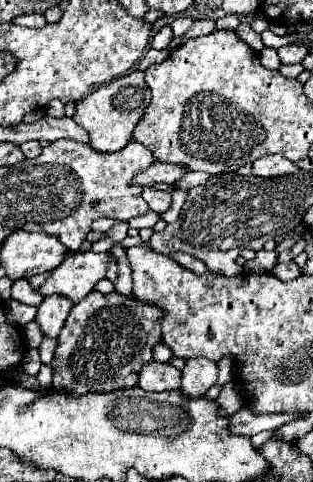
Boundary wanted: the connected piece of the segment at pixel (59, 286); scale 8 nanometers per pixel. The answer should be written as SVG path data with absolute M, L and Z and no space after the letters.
M68 252L60 266L56 266L48 280L38 288L38 294L50 296L60 294L64 298L70 298L70 302L80 302L86 294L90 294L98 280L106 276L106 266L112 256L106 254L94 254L94 252Z

